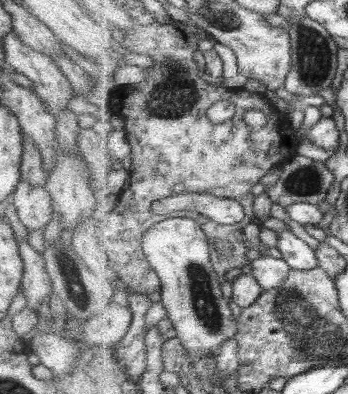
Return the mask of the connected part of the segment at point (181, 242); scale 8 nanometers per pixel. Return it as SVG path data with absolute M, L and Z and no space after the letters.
M171 215L156 222L143 235L143 253L162 281L162 304L168 319L172 320L191 354L216 357L226 340L239 332L239 321L234 317L228 303L232 301L222 295L218 274L211 261L211 241L197 220Z

